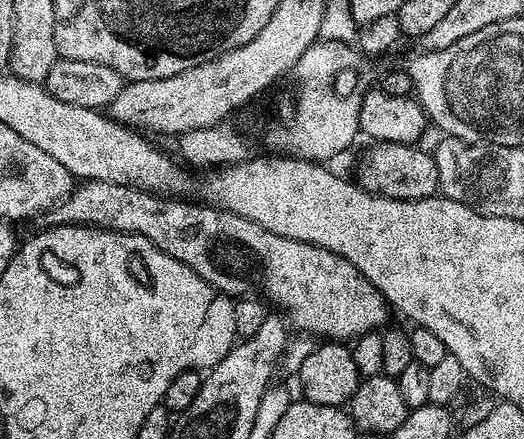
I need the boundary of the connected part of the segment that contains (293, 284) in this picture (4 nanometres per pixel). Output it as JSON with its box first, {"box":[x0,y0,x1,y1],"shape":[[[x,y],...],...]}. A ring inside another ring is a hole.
{"box":[46,181,390,343],"shape":[[[84,181],[77,184],[63,201],[48,210],[46,220],[49,226],[90,225],[94,229],[113,229],[116,233],[142,235],[150,239],[150,243],[166,251],[166,255],[186,263],[186,267],[193,269],[199,277],[206,279],[206,283],[210,283],[213,289],[221,293],[247,294],[244,292],[248,289],[248,273],[257,273],[260,276],[260,285],[264,288],[263,296],[273,306],[276,304],[281,309],[277,310],[286,318],[287,324],[293,330],[301,329],[304,332],[301,334],[311,335],[313,338],[320,337],[316,339],[348,343],[363,333],[379,330],[385,324],[383,321],[387,319],[388,313],[390,314],[388,302],[346,258],[338,256],[334,251],[326,251],[322,247],[312,245],[309,241],[274,235],[274,231],[266,231],[258,227],[258,223],[226,209],[209,207],[204,203],[187,205],[184,201],[187,200],[145,193],[142,189],[113,181]]]}

